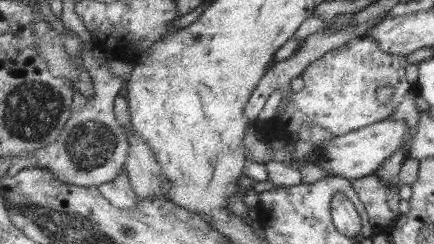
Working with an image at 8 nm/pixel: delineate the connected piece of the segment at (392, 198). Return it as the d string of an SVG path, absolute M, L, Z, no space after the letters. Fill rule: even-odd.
M376 175L363 176L351 181L353 190L356 190L358 200L363 204L372 227L390 226L399 216L399 189L383 185Z

